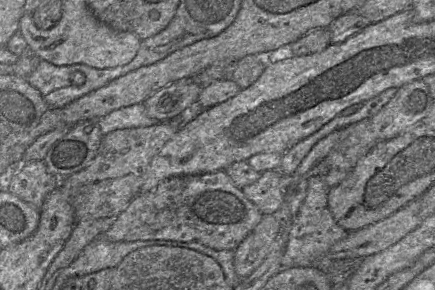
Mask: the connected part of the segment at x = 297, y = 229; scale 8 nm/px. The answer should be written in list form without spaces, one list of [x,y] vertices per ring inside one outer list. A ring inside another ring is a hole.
[[[313,175],[307,179],[306,196],[288,233],[284,255],[281,260],[282,268],[312,266],[320,257],[329,255],[331,247],[351,232],[337,223],[329,209],[328,193],[332,187],[334,186],[325,183],[320,175]]]

